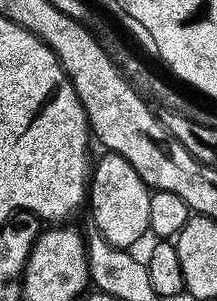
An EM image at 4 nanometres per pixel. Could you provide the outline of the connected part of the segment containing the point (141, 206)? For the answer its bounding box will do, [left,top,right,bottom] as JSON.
[88,153,150,249]

